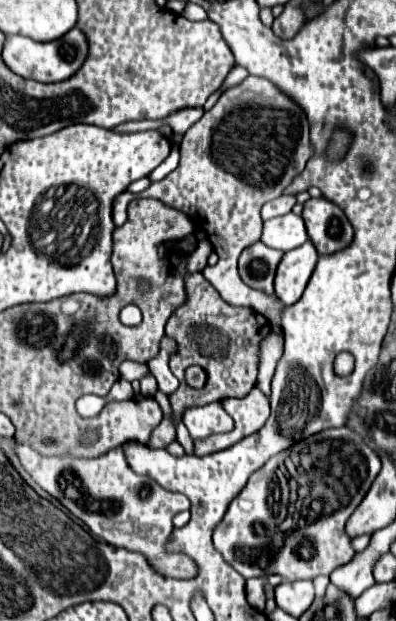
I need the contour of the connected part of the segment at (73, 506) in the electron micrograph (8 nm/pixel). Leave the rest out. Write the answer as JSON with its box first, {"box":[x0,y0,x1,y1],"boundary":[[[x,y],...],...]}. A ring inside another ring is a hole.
{"box":[16,445,198,579],"boundary":[[[18,445],[16,453],[34,481],[56,497],[72,515],[82,519],[94,535],[102,537],[114,547],[142,553],[152,563],[152,569],[164,577],[192,579],[196,575],[198,565],[194,561],[180,561],[178,553],[170,553],[166,549],[172,533],[172,517],[190,509],[188,497],[166,491],[158,483],[152,483],[152,479],[146,481],[142,475],[134,473],[126,463],[122,447],[114,447],[110,453],[92,459],[72,455],[44,457],[30,445]]]}

